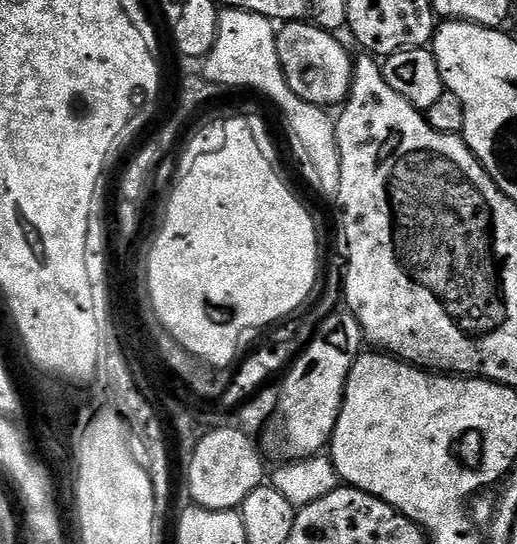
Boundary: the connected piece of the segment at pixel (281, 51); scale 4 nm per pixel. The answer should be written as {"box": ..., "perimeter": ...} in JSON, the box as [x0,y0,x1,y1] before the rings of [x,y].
{"box":[275,20,353,107],"perimeter":[[[307,20],[280,25],[275,36],[277,56],[281,60],[289,88],[293,88],[301,100],[314,106],[338,107],[347,101],[347,93],[351,90],[353,58],[347,55],[346,48],[335,38],[338,37],[332,31],[323,30]]]}

